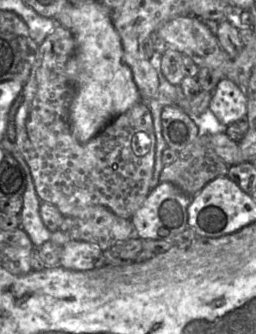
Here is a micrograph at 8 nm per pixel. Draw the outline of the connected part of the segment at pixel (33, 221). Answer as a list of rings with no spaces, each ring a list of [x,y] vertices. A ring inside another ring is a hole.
[[[23,166],[26,176],[26,189],[23,193],[23,207],[19,214],[21,219],[20,228],[29,236],[32,244],[40,248],[45,242],[51,239],[51,234],[44,225],[40,216],[41,200],[36,192],[31,171],[28,166]]]

